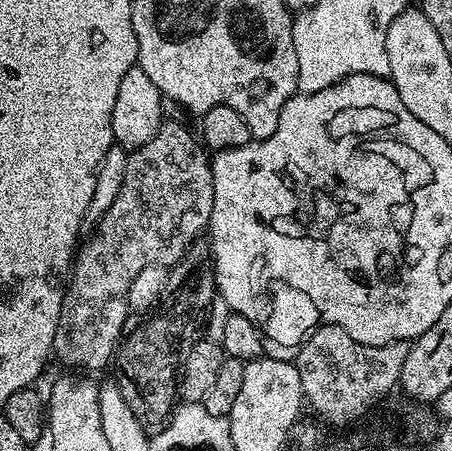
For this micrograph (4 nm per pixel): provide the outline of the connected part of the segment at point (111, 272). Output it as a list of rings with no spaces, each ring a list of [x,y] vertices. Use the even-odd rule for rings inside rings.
[[[164,120],[157,135],[128,156],[125,179],[121,183],[121,191],[117,191],[117,199],[113,199],[109,211],[105,211],[98,225],[94,226],[92,233],[95,234],[82,242],[75,256],[73,272],[63,294],[61,315],[57,319],[57,331],[53,339],[54,360],[60,366],[68,365],[66,368],[71,371],[103,369],[110,361],[112,364],[128,328],[129,287],[137,275],[145,271],[145,267],[178,265],[187,254],[188,247],[204,236],[211,224],[212,211],[213,175],[208,150],[201,144],[200,138],[196,134],[194,137],[181,122]]]

